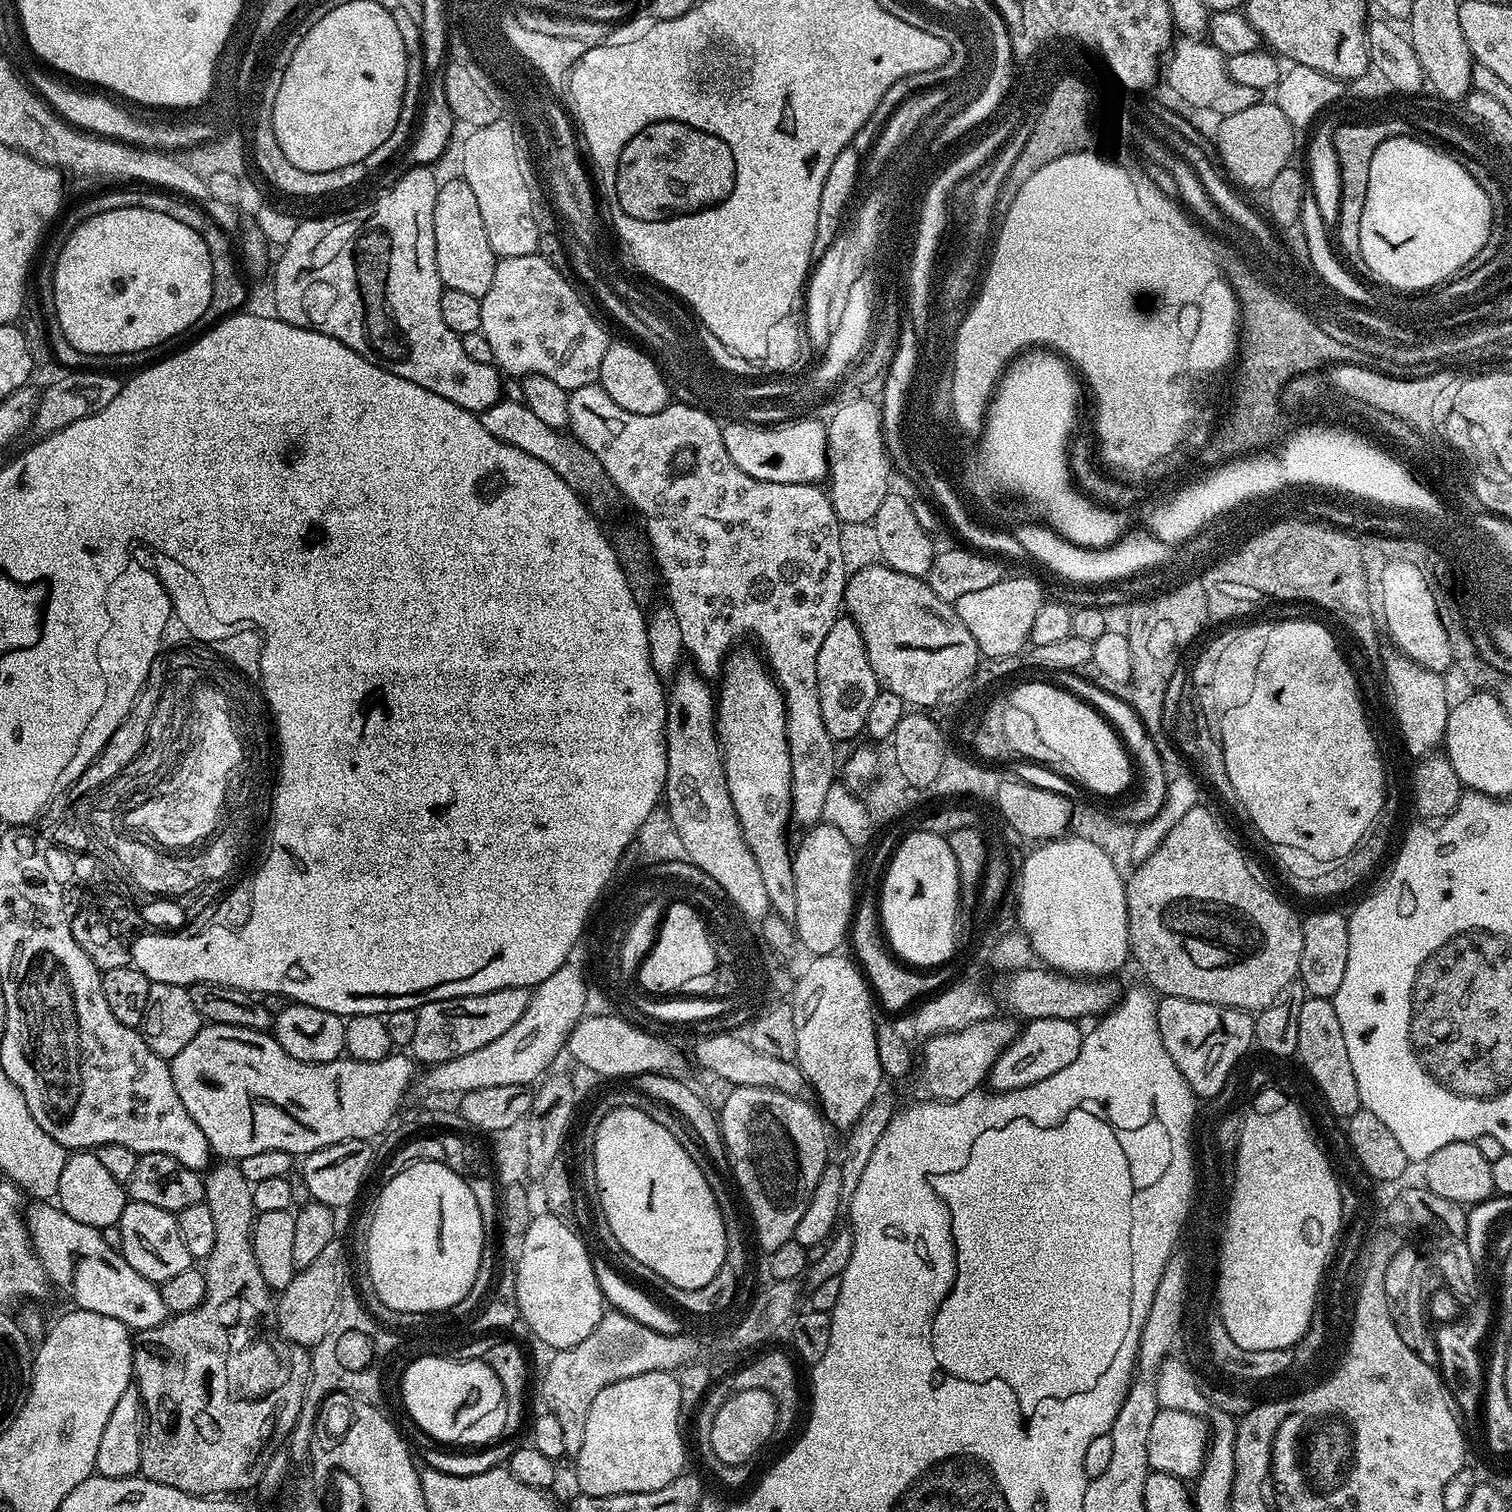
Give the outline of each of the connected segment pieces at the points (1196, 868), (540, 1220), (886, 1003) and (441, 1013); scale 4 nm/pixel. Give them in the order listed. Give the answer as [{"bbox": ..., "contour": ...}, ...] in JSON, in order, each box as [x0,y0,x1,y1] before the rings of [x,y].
[{"bbox":[1124,806,1302,1014],"contour":[[[1197,806],[1191,808],[1189,813],[1166,834],[1166,838],[1146,858],[1146,862],[1135,865],[1136,873],[1127,877],[1124,889],[1126,890],[1126,906],[1128,907],[1128,947],[1131,959],[1148,975],[1147,983],[1161,997],[1173,996],[1174,998],[1190,998],[1194,1002],[1210,1002],[1221,1004],[1227,1008],[1242,1008],[1249,1014],[1258,1014],[1263,1008],[1268,1008],[1290,986],[1292,980],[1297,979],[1300,974],[1300,963],[1302,962],[1302,920],[1296,912],[1284,900],[1279,900],[1258,877],[1252,873],[1246,857],[1240,853],[1240,848],[1224,833],[1222,825],[1216,821],[1216,816],[1208,808]]]},{"bbox":[514,1214,606,1350],"contour":[[[536,1214],[533,1215],[518,1246],[520,1246],[520,1257],[516,1260],[514,1273],[517,1282],[517,1304],[520,1307],[519,1319],[523,1323],[528,1323],[529,1330],[542,1343],[549,1344],[552,1350],[578,1346],[582,1338],[590,1338],[594,1326],[602,1322],[606,1301],[598,1286],[598,1278],[594,1274],[593,1257],[590,1255],[589,1245],[581,1239],[577,1229],[571,1223],[556,1216]]]},{"bbox":[850,895,941,1012],"contour":[[[875,895],[868,896],[861,904],[859,901],[855,905],[850,925],[850,944],[851,940],[853,952],[851,955],[860,971],[864,973],[879,1007],[881,1004],[886,1011],[900,1012],[911,1000],[919,1001],[941,987],[939,971],[917,970],[915,967],[905,966],[888,947],[887,939],[882,931],[880,910]]]},{"bbox":[410,988,529,1066],"contour":[[[503,988],[486,994],[426,1002],[416,1009],[418,1023],[414,1042],[410,1046],[413,1061],[433,1066],[481,1050],[518,1022],[518,1018],[526,1012],[529,995],[529,989],[526,988]]]}]

